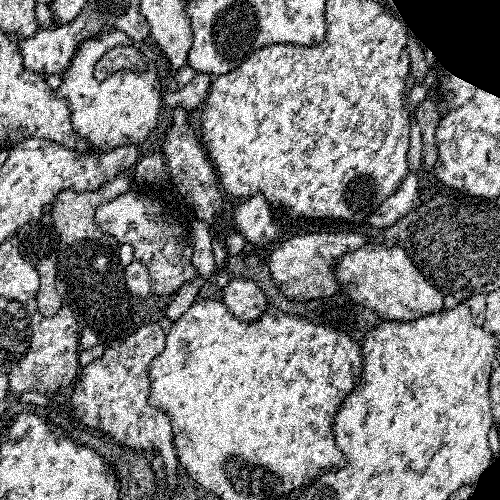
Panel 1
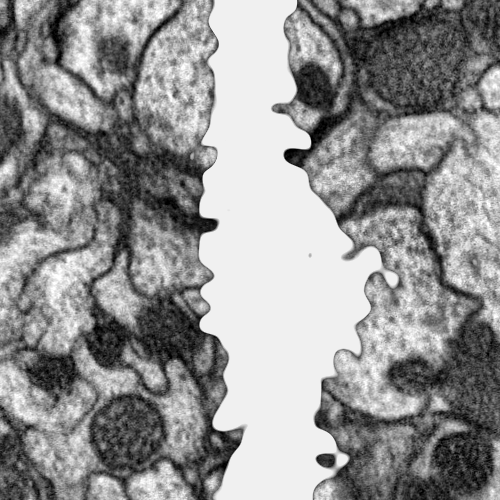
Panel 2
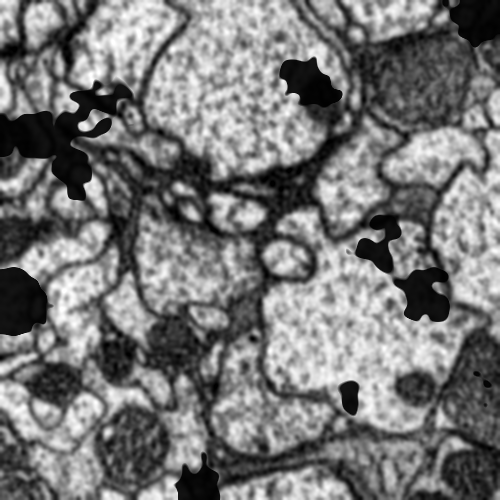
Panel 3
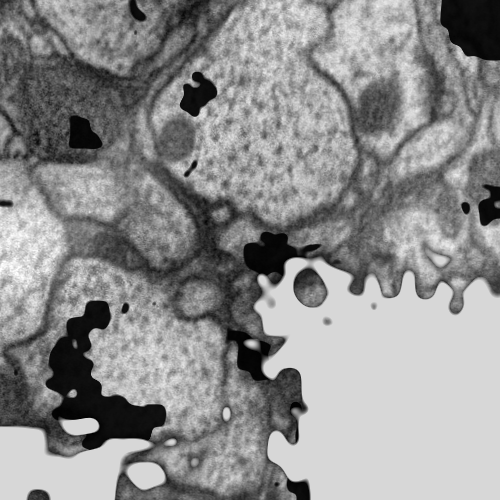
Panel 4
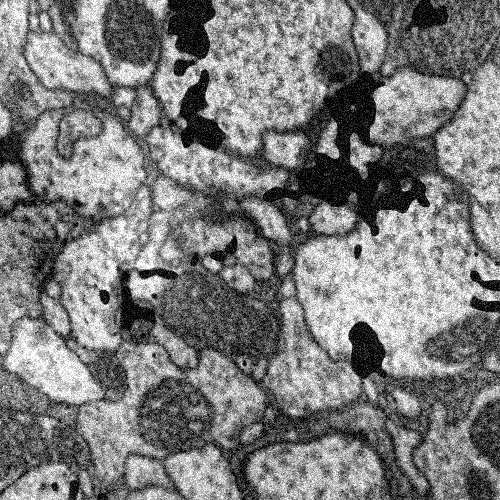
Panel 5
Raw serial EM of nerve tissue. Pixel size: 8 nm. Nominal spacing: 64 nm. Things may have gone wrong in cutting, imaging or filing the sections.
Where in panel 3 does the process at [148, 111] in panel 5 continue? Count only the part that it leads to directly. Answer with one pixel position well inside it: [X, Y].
[132, 113]

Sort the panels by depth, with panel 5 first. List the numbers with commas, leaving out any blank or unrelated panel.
5, 1, 4, 2, 3

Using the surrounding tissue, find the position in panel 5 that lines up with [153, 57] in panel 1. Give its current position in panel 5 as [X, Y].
[92, 109]

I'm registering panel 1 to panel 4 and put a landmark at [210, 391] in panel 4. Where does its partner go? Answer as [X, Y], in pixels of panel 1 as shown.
[168, 354]

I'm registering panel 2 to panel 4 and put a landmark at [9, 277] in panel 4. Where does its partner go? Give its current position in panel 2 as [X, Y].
[478, 230]

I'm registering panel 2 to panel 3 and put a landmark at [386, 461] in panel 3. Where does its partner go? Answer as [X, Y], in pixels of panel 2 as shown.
[380, 445]

